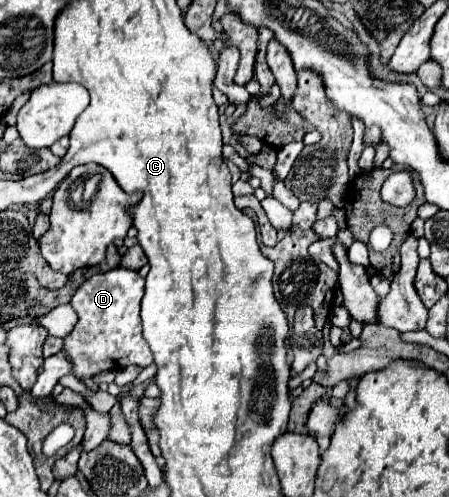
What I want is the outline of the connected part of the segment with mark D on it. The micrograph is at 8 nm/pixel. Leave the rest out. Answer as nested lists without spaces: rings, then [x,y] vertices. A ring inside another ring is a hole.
[[[115,268],[105,274],[95,274],[87,278],[75,292],[71,306],[77,312],[79,320],[75,328],[63,338],[63,346],[55,356],[45,358],[45,368],[39,374],[35,386],[31,388],[33,396],[51,394],[53,386],[67,374],[83,378],[93,378],[103,370],[121,370],[125,366],[149,366],[153,362],[151,350],[141,336],[141,318],[139,306],[143,296],[145,280],[135,270]]]

